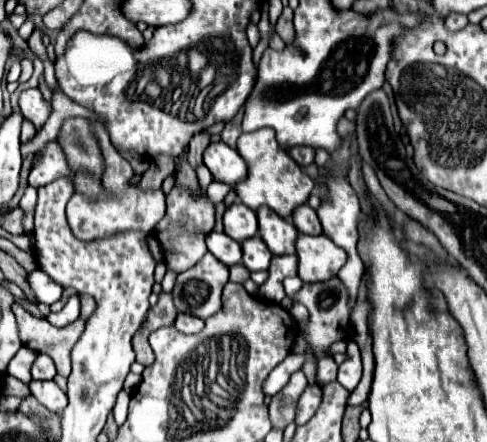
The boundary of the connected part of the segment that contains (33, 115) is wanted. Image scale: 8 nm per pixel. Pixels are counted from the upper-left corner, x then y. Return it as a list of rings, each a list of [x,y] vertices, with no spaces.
[[[31,88],[31,90],[25,90],[19,98],[19,108],[21,108],[21,114],[25,120],[33,122],[33,126],[39,130],[45,120],[49,118],[51,114],[51,104],[41,96],[41,92],[37,88]]]

